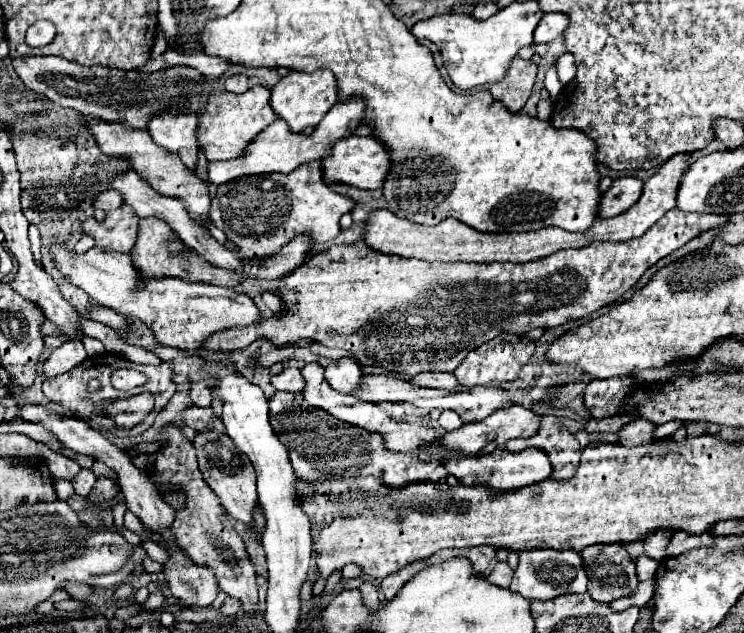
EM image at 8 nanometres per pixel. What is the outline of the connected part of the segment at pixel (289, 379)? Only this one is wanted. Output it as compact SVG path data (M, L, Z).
M284 368L284 372L272 376L270 382L276 390L286 390L286 392L302 392L304 386L304 378L298 368Z

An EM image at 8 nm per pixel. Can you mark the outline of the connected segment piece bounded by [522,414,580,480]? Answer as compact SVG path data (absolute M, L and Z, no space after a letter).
M544 414L538 434L523 441L526 442L525 448L542 448L552 456L552 468L554 468L552 478L566 480L570 478L570 474L574 474L580 462L580 444L574 438L574 434L570 434L560 424L556 416Z

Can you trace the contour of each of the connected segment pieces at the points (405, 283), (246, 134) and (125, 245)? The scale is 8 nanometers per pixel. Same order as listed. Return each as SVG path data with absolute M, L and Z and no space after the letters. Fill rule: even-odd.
M672 208L668 210L666 216L662 216L644 236L640 238L630 238L626 242L592 242L590 246L586 248L570 248L570 250L558 250L546 258L540 258L540 260L534 260L534 262L526 262L526 264L446 264L446 262L424 262L424 260L416 260L416 258L402 258L402 256L394 256L394 254L380 254L376 250L372 250L370 246L366 246L366 242L358 240L354 244L344 244L344 246L330 246L328 250L320 252L320 254L314 254L310 258L310 262L304 262L302 266L298 266L290 276L284 278L284 284L280 282L280 288L278 288L278 294L282 294L282 300L286 302L286 306L290 306L290 314L286 314L286 318L274 318L274 320L264 320L262 324L258 324L256 328L242 328L242 330L226 330L222 334L212 334L204 344L202 348L204 350L210 350L210 352L232 352L232 350L238 350L238 348L246 348L248 344L252 344L258 336L266 336L268 340L272 340L274 344L282 346L282 344L292 344L300 338L306 338L306 340L314 340L314 342L322 342L324 346L330 346L330 348L344 348L348 352L352 352L358 362L362 366L378 366L378 368L384 368L388 372L398 372L398 374L406 374L406 376L412 376L412 374L420 374L420 372L454 372L464 359L466 358L468 350L472 350L474 346L480 346L482 342L488 342L492 340L494 336L498 336L500 332L514 332L514 334L526 334L534 328L554 328L554 326L562 326L562 324L568 324L570 320L580 320L580 318L586 318L594 312L598 312L600 308L604 306L610 306L614 304L616 300L622 298L622 294L626 290L630 290L638 278L650 268L654 266L658 260L662 260L664 256L672 254L674 250L682 248L686 242L690 242L692 238L700 236L702 232L706 230L712 230L712 228L718 228L722 224L728 222L728 216L722 216L722 214L690 214L690 212L682 212L678 208ZM356 332L366 332L368 338L340 338L340 334L356 334Z
M252 86L244 94L214 90L198 124L198 144L210 162L234 160L242 156L242 152L256 138L256 134L260 134L276 120L278 114L270 106L270 90L266 86Z
M122 204L120 208L108 212L102 222L96 218L86 218L82 230L86 236L92 236L96 240L96 246L128 254L136 244L138 220L140 218L136 212L130 206Z

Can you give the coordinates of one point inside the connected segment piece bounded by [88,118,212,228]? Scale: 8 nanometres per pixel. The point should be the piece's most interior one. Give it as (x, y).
(165, 172)

